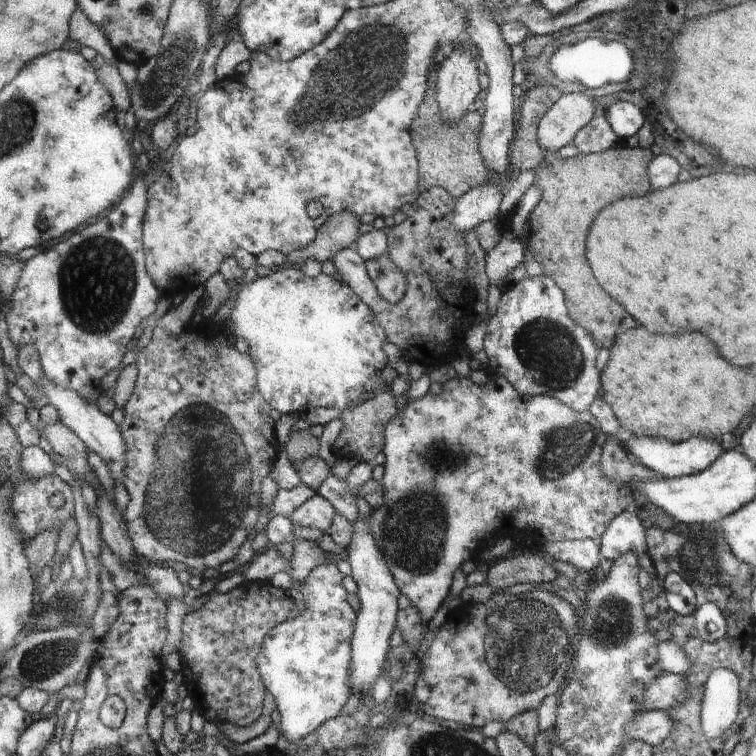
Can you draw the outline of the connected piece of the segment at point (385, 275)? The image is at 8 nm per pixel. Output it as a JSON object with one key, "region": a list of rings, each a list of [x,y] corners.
{"region":[[[389,252],[384,253],[372,260],[364,260],[368,276],[373,279],[382,298],[389,303],[397,303],[406,290],[404,276],[400,272],[400,267],[396,268],[390,262]]]}

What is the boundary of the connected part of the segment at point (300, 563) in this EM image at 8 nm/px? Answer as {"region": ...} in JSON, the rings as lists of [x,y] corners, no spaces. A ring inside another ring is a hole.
{"region":[[[296,539],[292,556],[292,580],[304,580],[320,564],[330,564],[338,560],[333,553],[326,553],[317,542]]]}

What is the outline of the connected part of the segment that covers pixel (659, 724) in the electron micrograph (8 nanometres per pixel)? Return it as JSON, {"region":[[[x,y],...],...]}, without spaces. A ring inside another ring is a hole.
{"region":[[[661,709],[648,710],[636,718],[636,722],[624,734],[622,741],[634,738],[634,740],[644,741],[652,746],[656,746],[668,738],[672,728],[674,728],[674,722],[666,714],[666,711]]]}

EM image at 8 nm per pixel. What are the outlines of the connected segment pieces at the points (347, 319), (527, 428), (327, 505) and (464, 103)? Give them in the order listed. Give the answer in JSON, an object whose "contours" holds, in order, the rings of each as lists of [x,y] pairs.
{"contours":[[[[280,268],[265,277],[258,277],[257,280],[247,284],[242,282],[234,290],[236,300],[234,300],[234,308],[230,312],[230,326],[226,325],[226,329],[231,333],[231,337],[242,338],[248,342],[248,353],[253,356],[253,362],[257,368],[257,386],[260,388],[261,394],[273,405],[275,410],[280,414],[294,414],[298,412],[301,415],[306,414],[309,410],[314,410],[319,406],[326,408],[336,408],[347,412],[347,406],[354,402],[356,398],[360,398],[364,392],[378,392],[384,384],[383,370],[386,364],[386,354],[382,350],[382,342],[386,338],[384,327],[376,324],[374,314],[371,307],[366,306],[365,301],[343,280],[332,280],[332,276],[320,273],[316,278],[310,278],[300,268]]],[[[492,376],[484,386],[478,386],[472,379],[456,378],[443,384],[442,392],[436,396],[428,393],[424,398],[409,400],[406,408],[388,422],[386,425],[385,445],[383,447],[386,456],[384,476],[380,481],[382,485],[382,504],[376,508],[371,508],[370,514],[366,516],[369,522],[370,534],[377,543],[378,550],[381,550],[382,558],[388,563],[393,573],[393,578],[397,579],[398,586],[401,587],[402,594],[412,602],[416,610],[420,612],[422,620],[431,621],[436,616],[436,610],[444,602],[444,598],[450,592],[452,584],[452,574],[456,568],[462,566],[464,560],[473,560],[474,552],[480,548],[480,542],[488,534],[496,534],[500,530],[506,530],[504,526],[516,528],[521,532],[530,528],[532,532],[542,534],[547,541],[556,542],[561,540],[576,539],[596,539],[604,536],[606,529],[611,523],[629,508],[634,508],[635,502],[630,494],[630,490],[616,478],[610,478],[606,474],[603,465],[603,453],[605,445],[609,440],[609,435],[600,428],[598,420],[590,414],[590,411],[575,411],[572,407],[566,406],[557,398],[548,395],[537,395],[536,397],[526,397],[518,394],[517,390],[510,384],[509,379],[504,376]]],[[[315,493],[304,505],[299,506],[289,519],[293,526],[320,529],[326,533],[332,524],[335,511],[332,503]]],[[[458,45],[447,59],[441,58],[437,64],[434,102],[439,106],[440,116],[447,122],[462,118],[480,92],[476,64],[470,56],[472,53]]]]}

